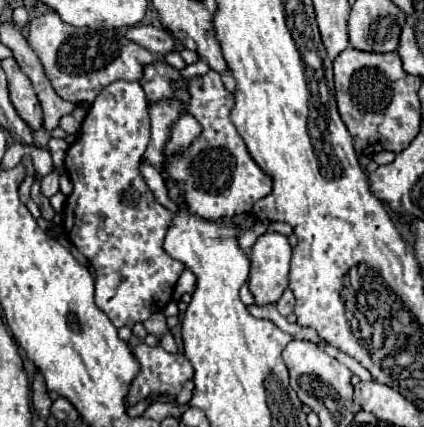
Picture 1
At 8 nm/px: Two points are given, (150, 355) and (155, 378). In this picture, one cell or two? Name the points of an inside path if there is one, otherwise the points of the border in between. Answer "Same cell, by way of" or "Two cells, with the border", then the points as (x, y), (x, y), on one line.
Same cell, by way of (154, 366)

